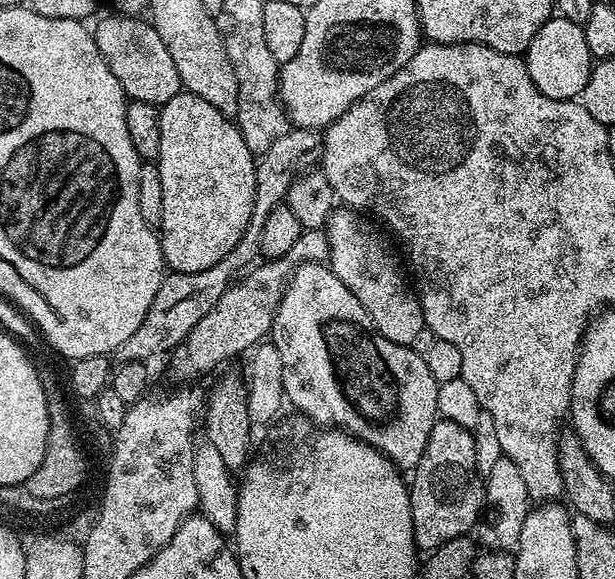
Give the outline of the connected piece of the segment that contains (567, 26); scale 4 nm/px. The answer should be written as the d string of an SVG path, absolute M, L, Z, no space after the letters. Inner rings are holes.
M550 16L543 28L535 32L523 57L527 72L531 72L531 80L535 80L535 88L539 88L543 96L551 96L551 100L580 99L595 65L587 48L585 27L560 16Z

